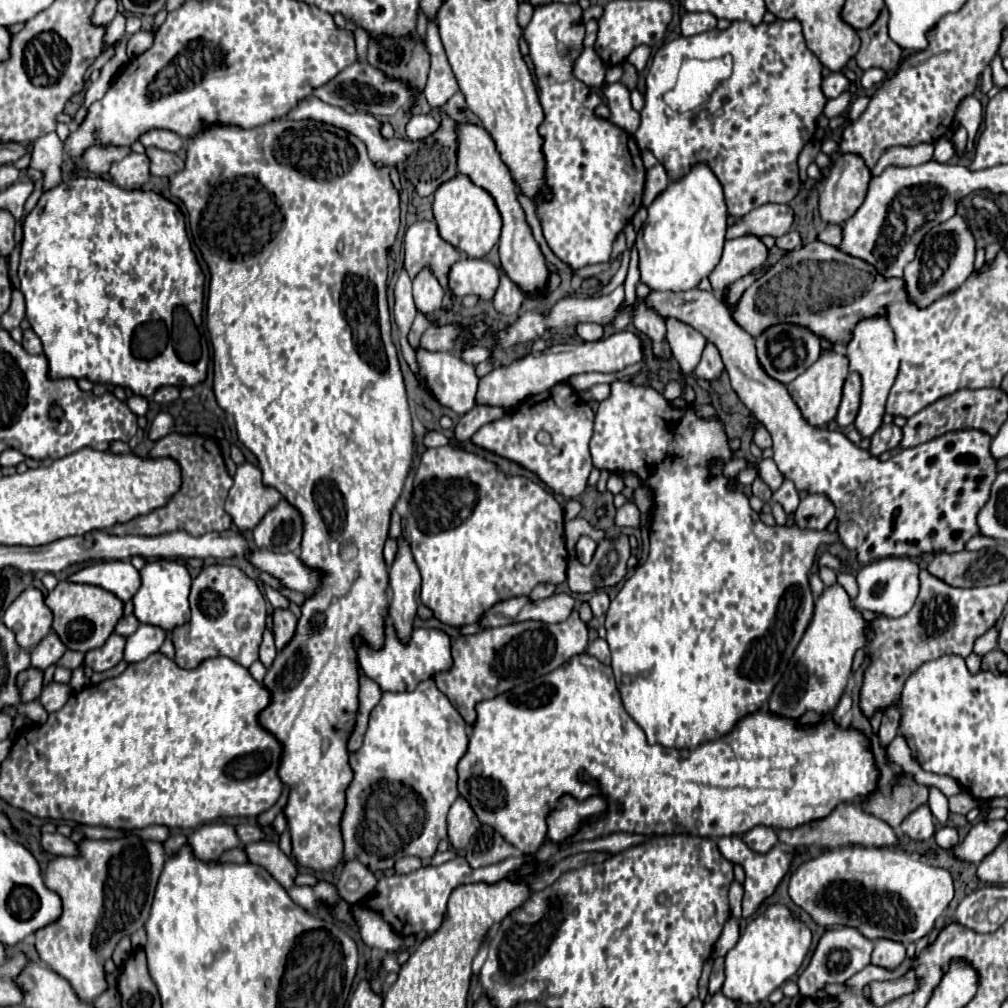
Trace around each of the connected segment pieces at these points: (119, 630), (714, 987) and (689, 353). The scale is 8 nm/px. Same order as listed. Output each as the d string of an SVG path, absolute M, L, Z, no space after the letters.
M130 614L130 616L124 616L124 618L120 618L120 622L116 624L116 634L120 634L120 636L130 636L132 632L136 632L136 628L140 626L140 622L136 620L136 616L134 614Z
M714 958L714 966L712 966L712 974L710 974L710 994L718 992L720 986L724 982L724 958Z
M674 318L666 320L666 328L668 328L668 344L672 348L676 362L680 364L682 374L684 376L692 374L696 364L700 362L702 350L706 346L706 338L694 328L676 322Z

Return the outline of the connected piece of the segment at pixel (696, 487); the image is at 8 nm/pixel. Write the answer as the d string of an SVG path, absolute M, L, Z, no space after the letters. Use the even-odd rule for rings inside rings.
M612 382L612 394L604 402L600 402L600 408L596 412L594 422L594 436L590 440L590 454L594 460L594 466L600 470L610 472L634 472L640 476L640 480L650 486L654 494L654 514L652 514L652 526L650 526L650 552L644 564L636 568L636 572L624 582L616 598L610 602L610 608L606 612L606 642L612 650L612 670L618 682L618 692L622 698L622 704L626 712L634 718L634 722L644 730L650 744L662 744L666 748L688 748L694 750L696 746L718 740L720 736L726 736L738 720L744 716L760 710L764 702L770 698L774 686L778 684L780 676L784 674L788 660L792 658L796 644L800 642L800 636L804 636L812 612L814 612L814 598L808 584L808 574L814 564L816 548L818 544L830 544L836 540L836 534L828 534L826 530L800 530L794 524L786 526L766 526L760 522L758 512L754 512L748 504L748 498L742 492L728 490L726 478L722 476L724 462L730 460L730 448L728 448L728 436L724 432L722 422L716 420L702 420L694 414L694 410L688 406L684 410L672 408L670 402L656 392L650 386L634 386L630 382Z

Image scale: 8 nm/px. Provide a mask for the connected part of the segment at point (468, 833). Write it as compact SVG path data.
M458 798L448 812L448 840L456 850L464 850L472 838L472 834L480 828L476 814L464 798Z

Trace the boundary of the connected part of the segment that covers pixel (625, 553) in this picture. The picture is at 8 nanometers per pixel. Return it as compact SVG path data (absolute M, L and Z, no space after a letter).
M620 534L614 540L602 540L598 542L596 554L588 566L568 566L568 586L572 592L592 592L596 588L606 588L606 586L616 586L624 574L626 574L626 562L630 558L630 544L628 536Z

